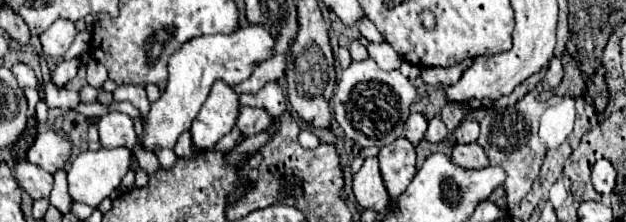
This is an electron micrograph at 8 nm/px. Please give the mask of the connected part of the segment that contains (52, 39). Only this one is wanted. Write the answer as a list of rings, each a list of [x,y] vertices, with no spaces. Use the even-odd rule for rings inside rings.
[[[67,19],[55,21],[47,31],[41,33],[43,55],[47,55],[47,57],[63,57],[65,51],[71,47],[75,35],[77,35],[77,29],[75,29],[73,21],[67,21]]]

